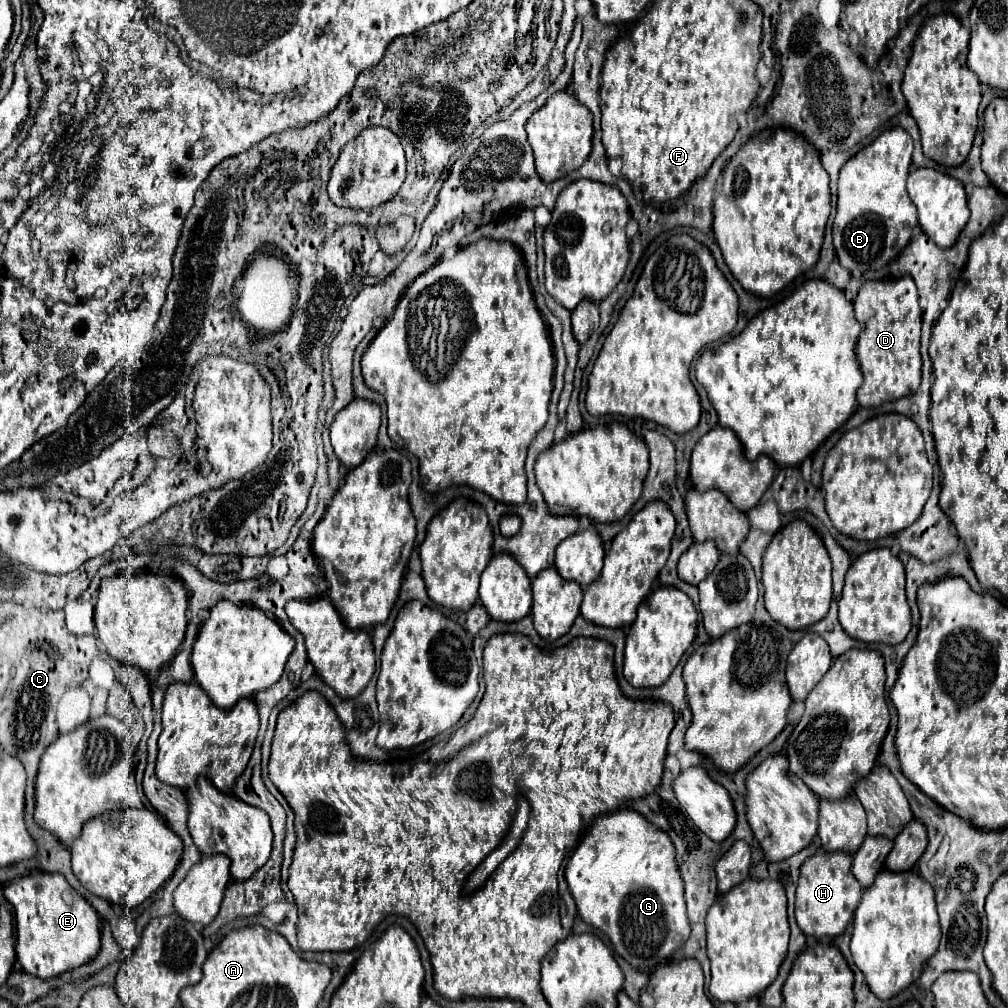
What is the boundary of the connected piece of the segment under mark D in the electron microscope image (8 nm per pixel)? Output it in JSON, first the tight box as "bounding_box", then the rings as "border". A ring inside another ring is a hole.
{"bounding_box":[854,276,922,408],"border":[[[910,276],[900,280],[870,280],[860,288],[854,304],[856,320],[862,324],[856,354],[864,384],[858,390],[862,408],[876,408],[884,402],[910,396],[920,386],[920,326],[922,310],[918,306],[916,284]]]}

